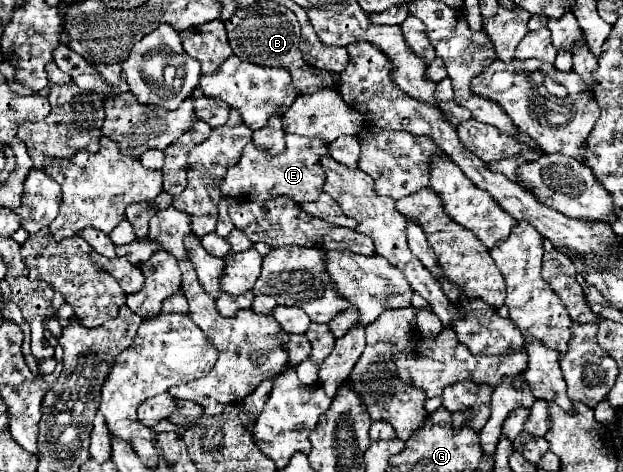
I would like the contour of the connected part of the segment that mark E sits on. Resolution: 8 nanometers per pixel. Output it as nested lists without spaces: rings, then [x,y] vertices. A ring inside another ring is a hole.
[[[288,133],[285,136],[285,152],[271,156],[263,148],[257,148],[253,142],[245,146],[243,156],[237,166],[231,166],[227,170],[227,176],[223,180],[221,192],[223,196],[233,196],[241,200],[271,200],[277,196],[287,196],[295,200],[297,204],[305,202],[317,202],[323,186],[323,168],[321,168],[321,156],[329,154],[329,142],[321,136],[303,138],[297,134]]]

